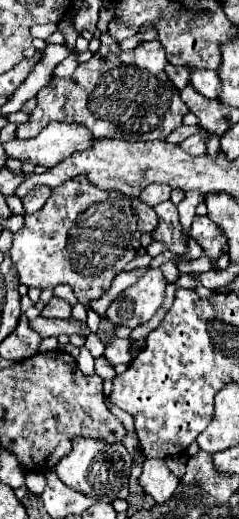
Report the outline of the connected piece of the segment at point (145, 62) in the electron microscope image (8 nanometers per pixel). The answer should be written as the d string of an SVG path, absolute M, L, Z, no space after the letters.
M109 34L101 36L101 50L89 60L75 68L71 78L53 78L47 86L43 86L37 94L37 106L31 112L29 122L17 126L17 138L27 140L35 138L49 122L79 122L87 126L95 138L117 138L117 140L165 140L177 126L181 126L183 116L189 112L183 104L179 90L165 74L165 52L163 46L153 40L137 46L135 50L121 50L119 42Z

